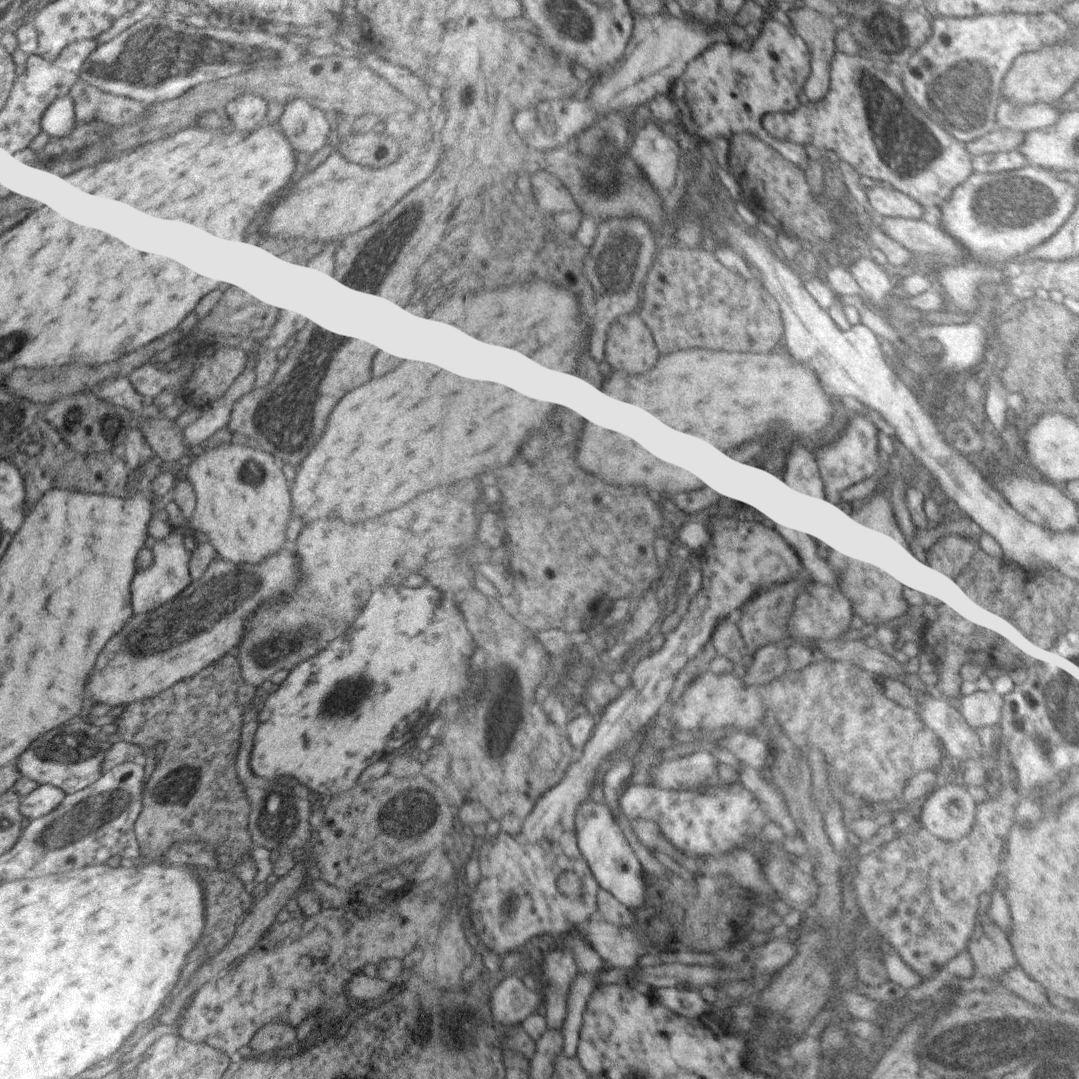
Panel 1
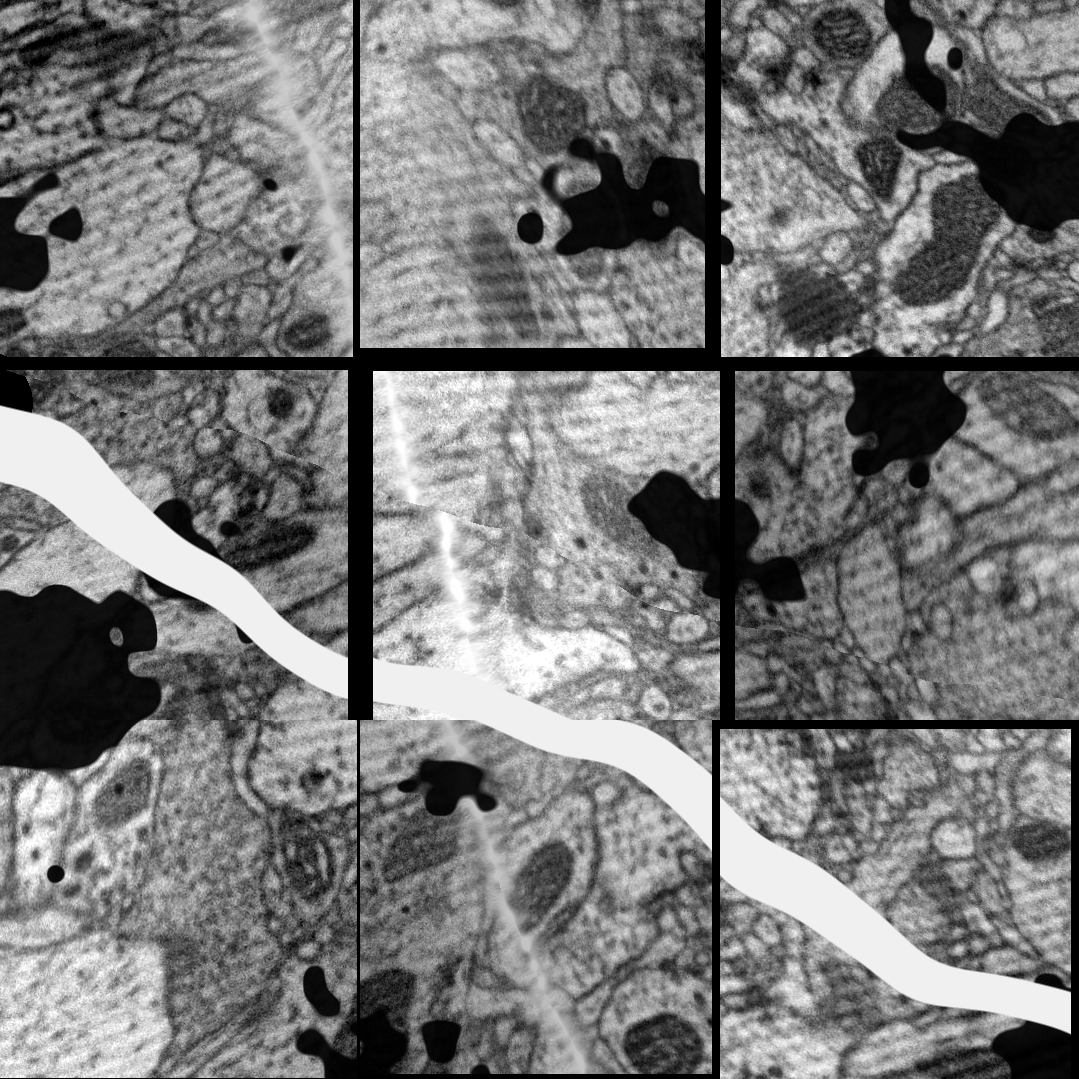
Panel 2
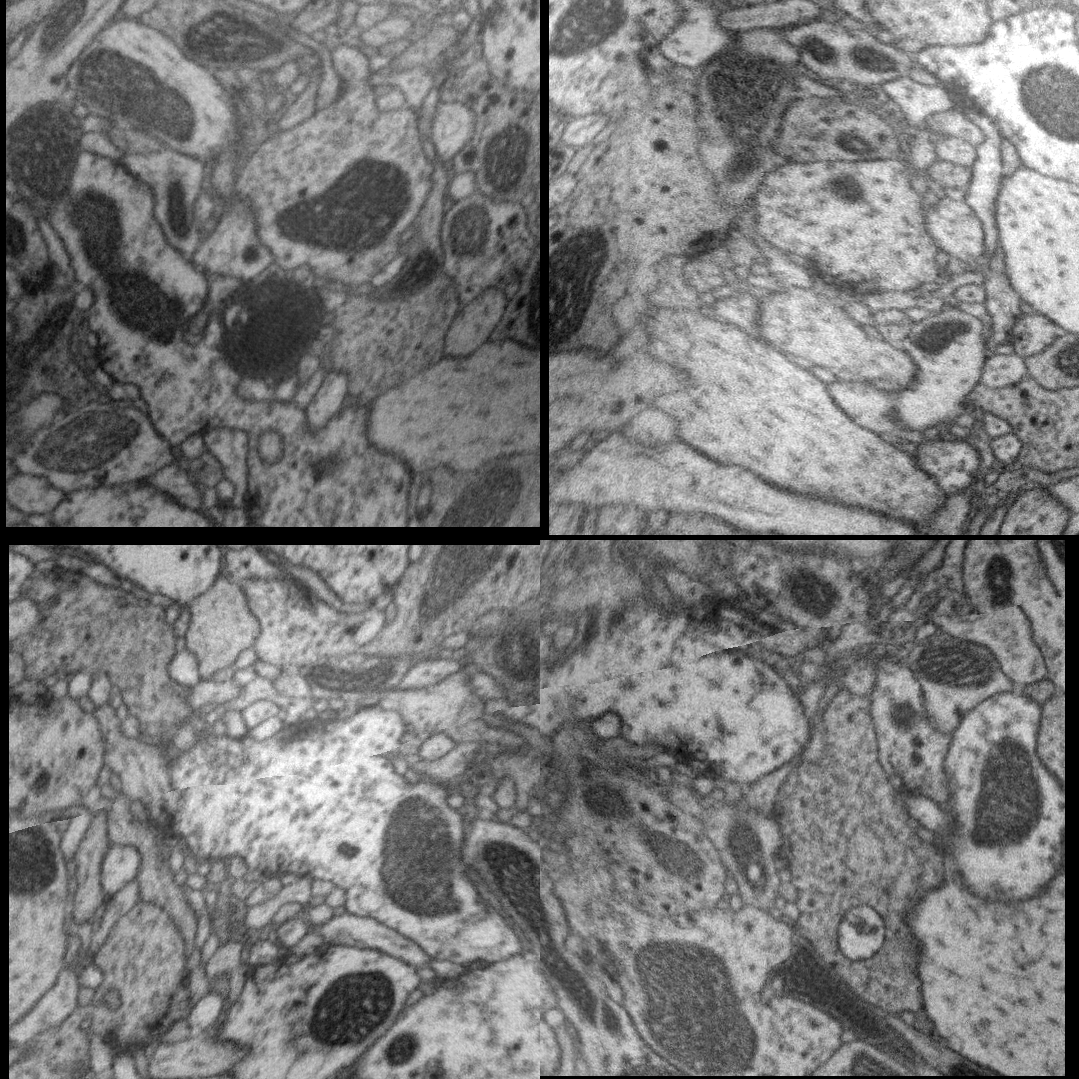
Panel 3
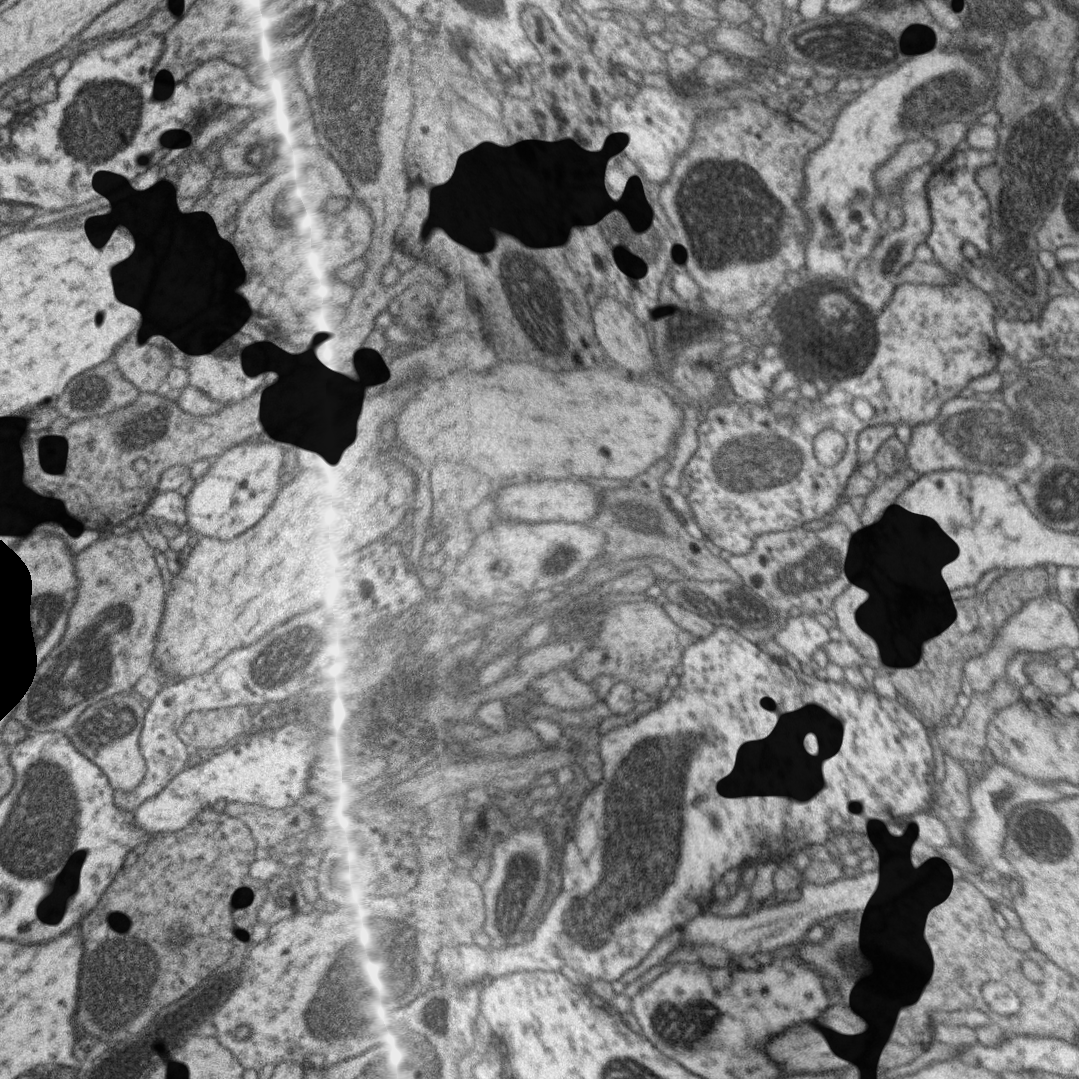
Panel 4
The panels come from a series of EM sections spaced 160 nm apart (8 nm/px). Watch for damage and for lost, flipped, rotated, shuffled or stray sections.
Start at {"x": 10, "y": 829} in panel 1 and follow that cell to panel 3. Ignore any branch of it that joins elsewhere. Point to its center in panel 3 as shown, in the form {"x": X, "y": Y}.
{"x": 1056, "y": 747}

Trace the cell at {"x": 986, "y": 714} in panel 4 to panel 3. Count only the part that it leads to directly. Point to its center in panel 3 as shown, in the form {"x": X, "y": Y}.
{"x": 142, "y": 773}

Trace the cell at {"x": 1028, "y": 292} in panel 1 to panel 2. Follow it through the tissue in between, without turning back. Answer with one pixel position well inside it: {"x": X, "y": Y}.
{"x": 1042, "y": 240}

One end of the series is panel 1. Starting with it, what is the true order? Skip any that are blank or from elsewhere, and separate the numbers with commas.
1, 2, 3, 4

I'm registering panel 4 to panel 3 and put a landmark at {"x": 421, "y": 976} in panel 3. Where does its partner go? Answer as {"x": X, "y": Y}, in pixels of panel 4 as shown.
{"x": 621, "y": 1004}

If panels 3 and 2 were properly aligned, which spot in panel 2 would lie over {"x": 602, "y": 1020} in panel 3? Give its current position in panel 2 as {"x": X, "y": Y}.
{"x": 463, "y": 1042}

